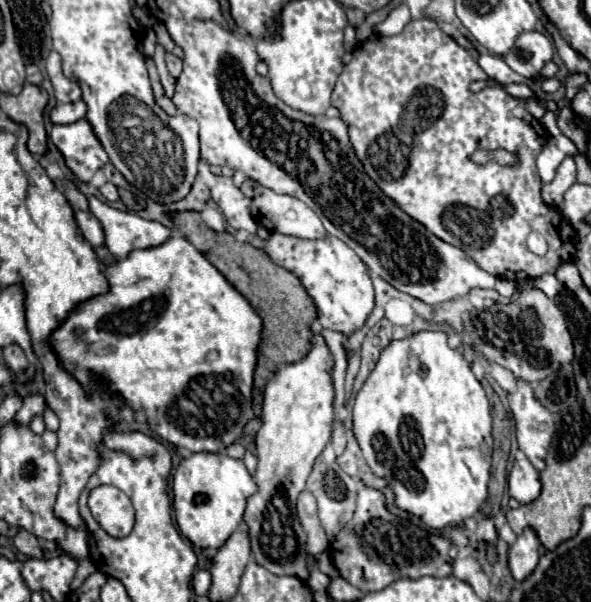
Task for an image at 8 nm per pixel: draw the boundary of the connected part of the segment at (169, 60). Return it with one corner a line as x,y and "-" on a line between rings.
166,53
164,59
166,59
166,65
168,65
170,75
172,75
172,77
178,77
180,71
182,71
182,59
178,59
174,53

